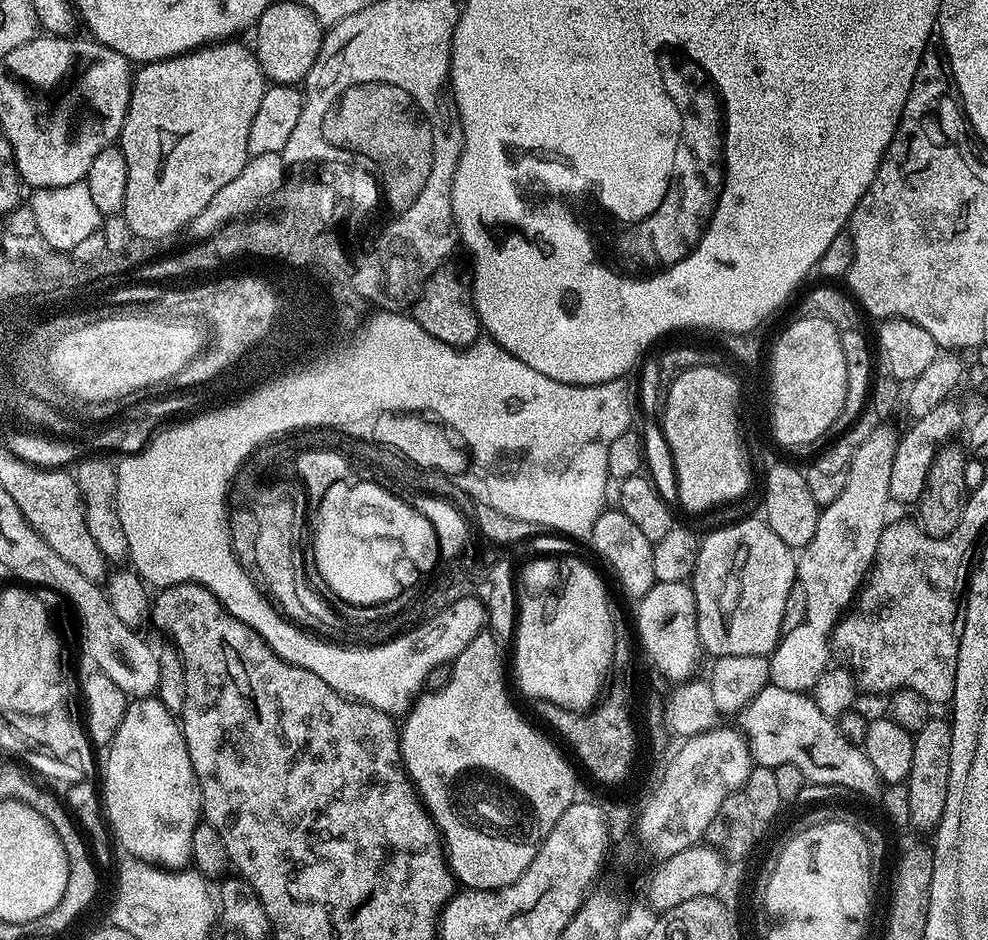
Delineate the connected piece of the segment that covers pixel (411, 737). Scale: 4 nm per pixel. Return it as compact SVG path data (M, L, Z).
M479 632L474 642L451 661L452 673L441 688L421 691L412 700L404 724L402 720L398 728L404 771L441 834L453 877L468 890L495 890L514 883L534 862L558 818L577 799L573 761L540 736L512 705L504 685L504 656L490 632Z

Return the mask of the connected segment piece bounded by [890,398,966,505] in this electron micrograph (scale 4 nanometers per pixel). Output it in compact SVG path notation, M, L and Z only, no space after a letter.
M952 398L944 400L935 406L930 414L912 420L911 427L897 439L894 467L890 470L890 494L897 505L899 503L915 505L919 501L921 494L928 487L931 466L940 455L941 449L951 441L948 440L951 436L956 436L959 432L961 435L966 424L966 416L964 420L963 410L954 401Z

